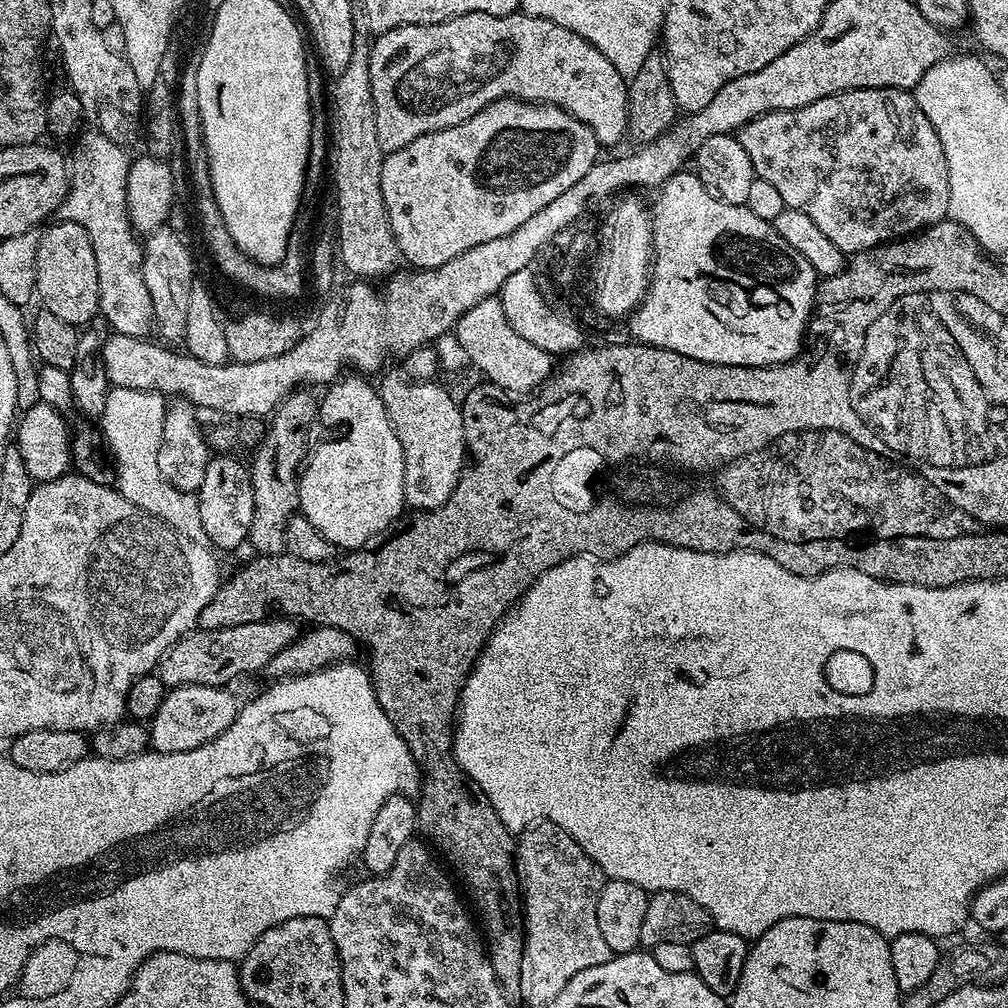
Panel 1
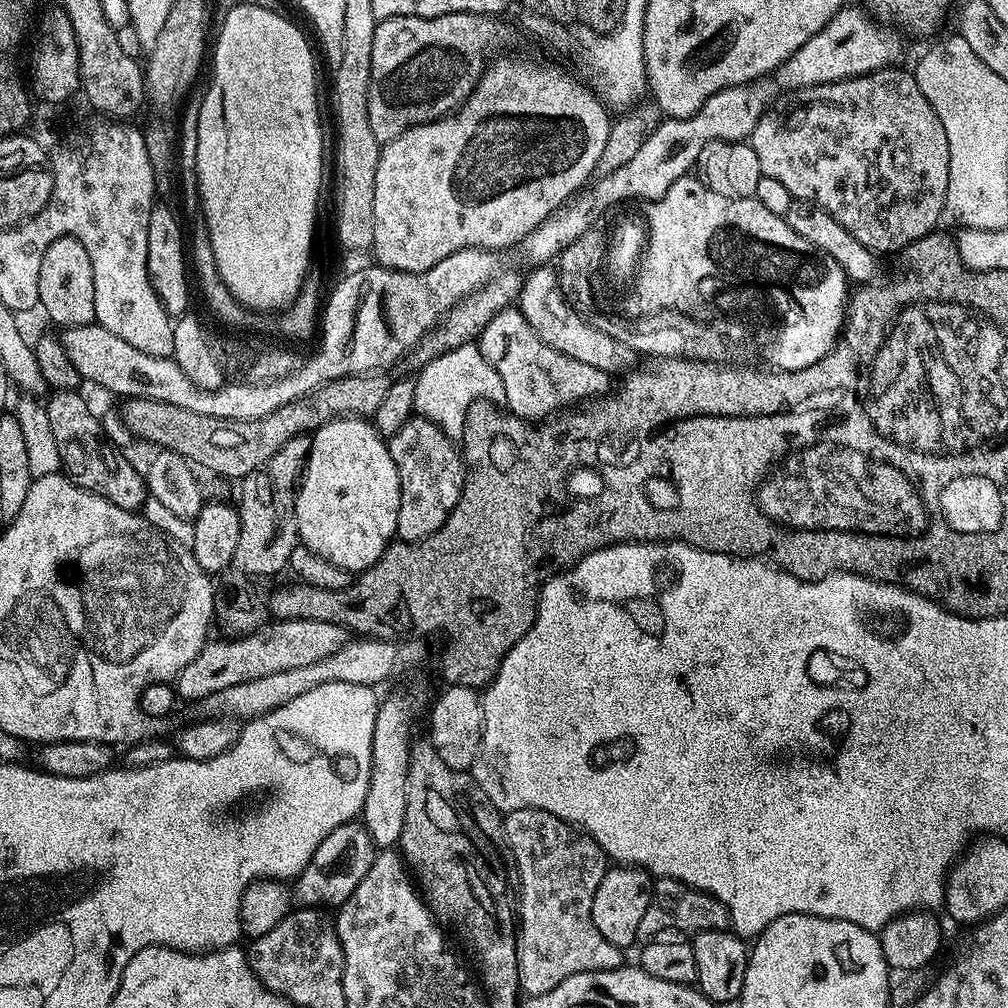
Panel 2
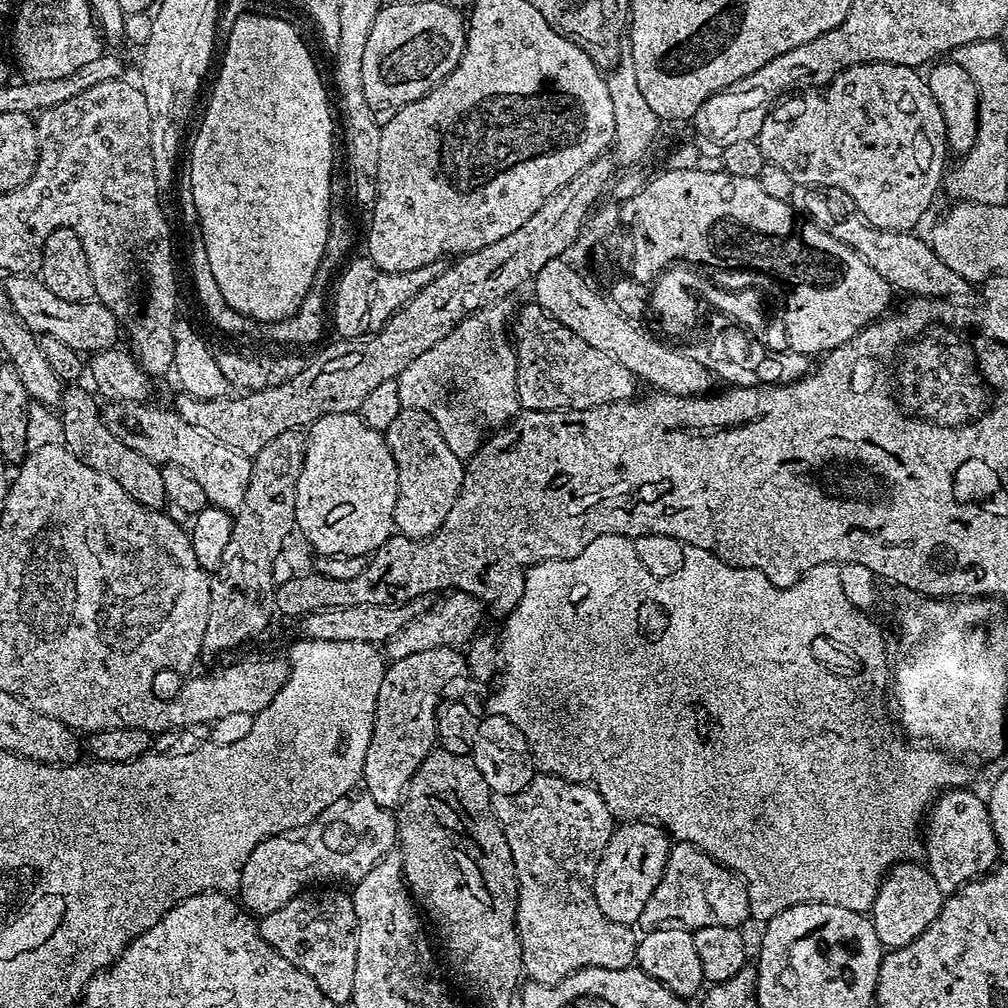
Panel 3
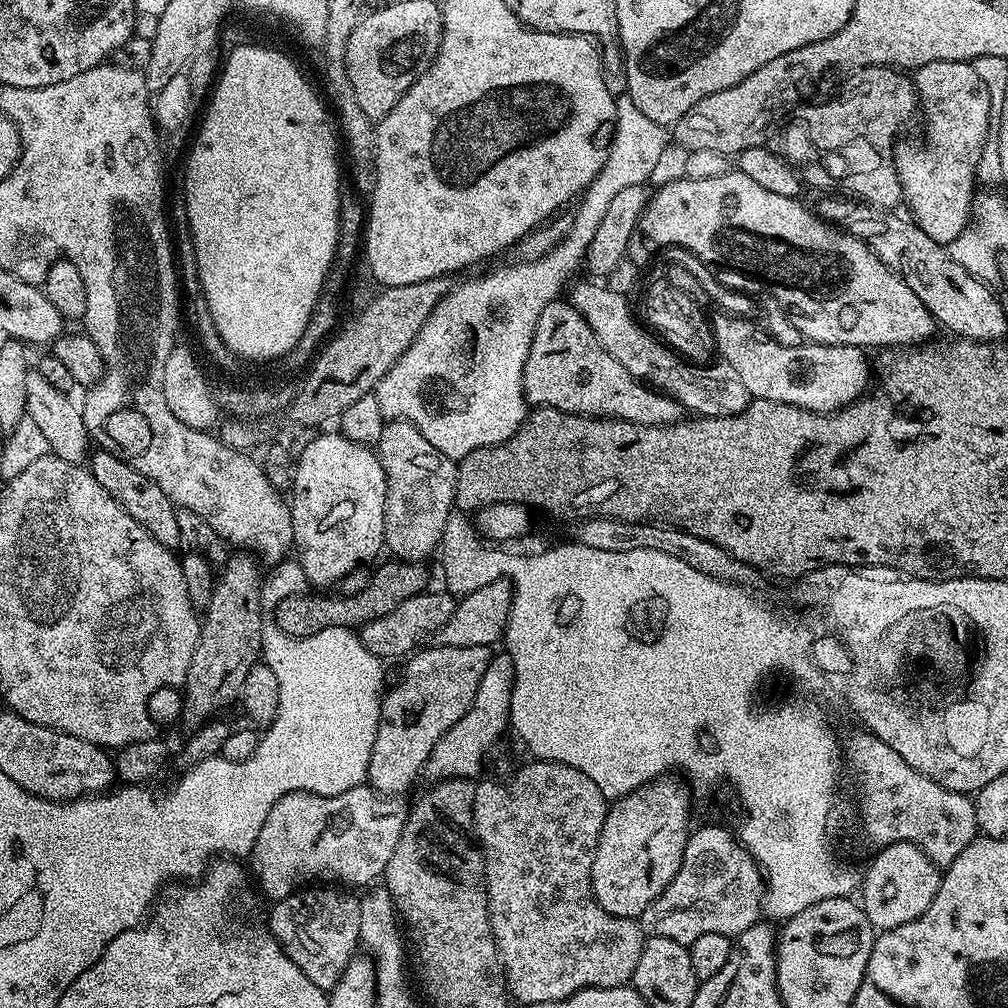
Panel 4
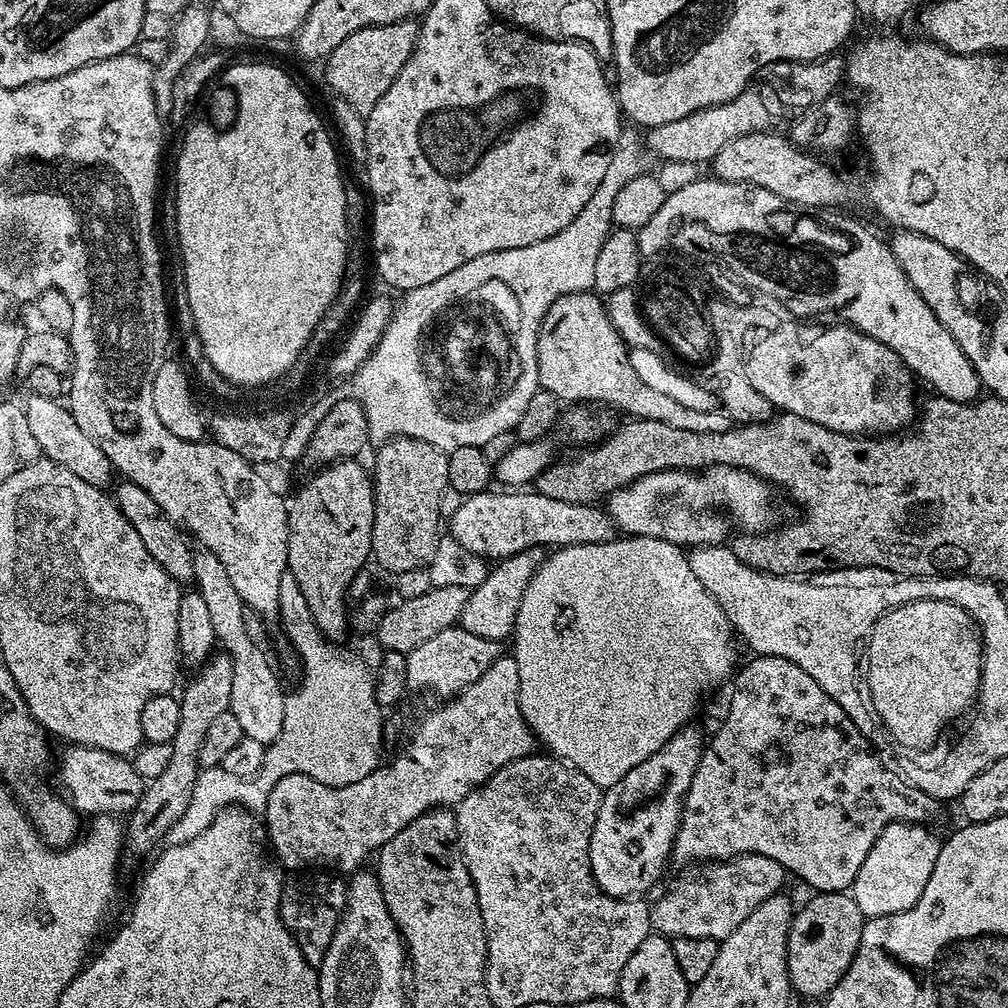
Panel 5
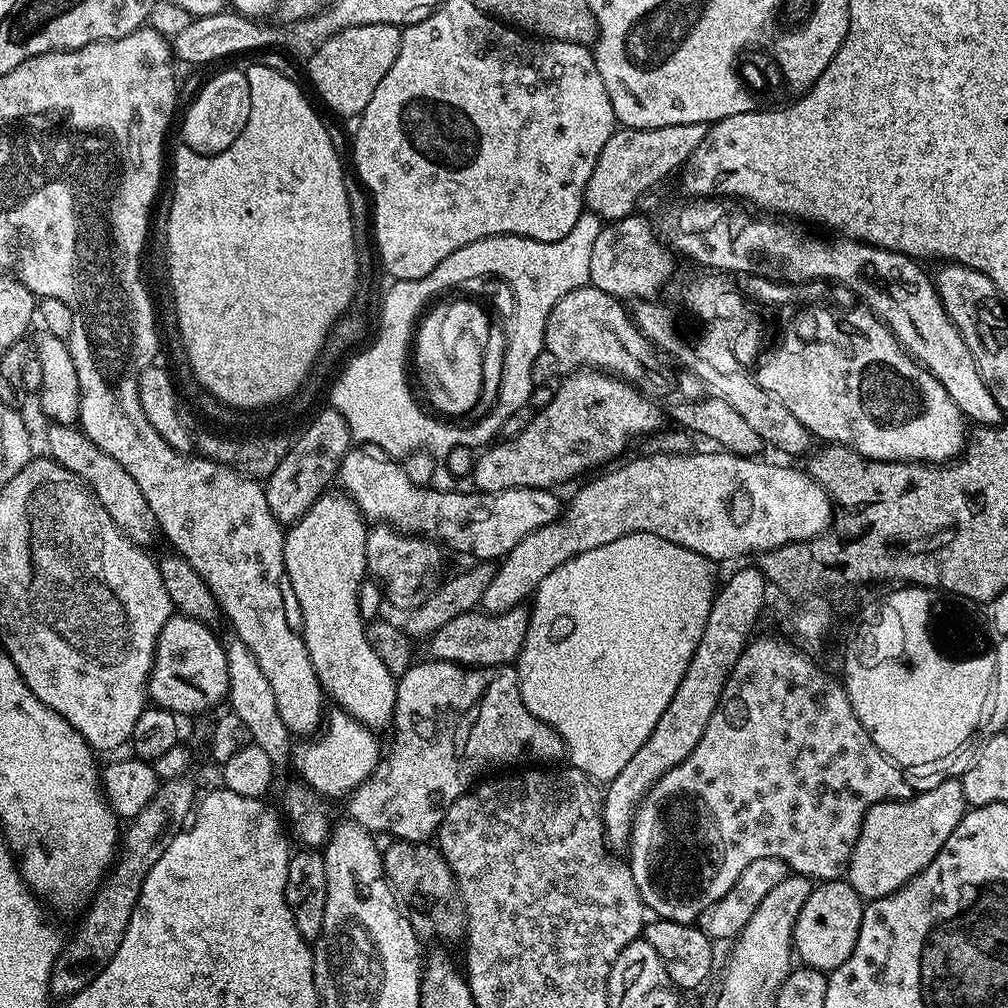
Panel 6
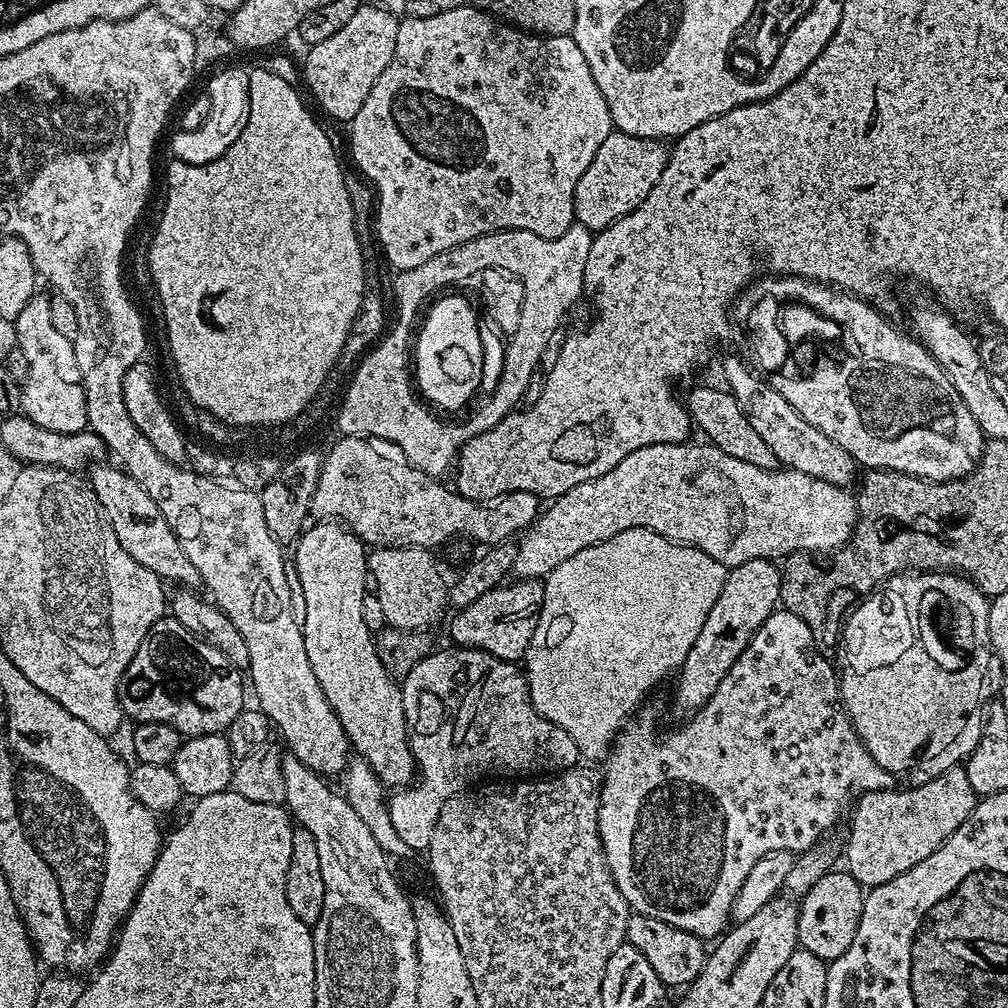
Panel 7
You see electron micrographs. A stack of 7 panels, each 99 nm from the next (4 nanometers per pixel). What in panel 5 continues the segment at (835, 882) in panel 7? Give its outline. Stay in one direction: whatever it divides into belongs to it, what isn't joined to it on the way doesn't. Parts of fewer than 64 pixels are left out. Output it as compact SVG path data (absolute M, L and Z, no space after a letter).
M822 892L813 895L813 900L804 909L797 911L792 918L788 935L788 976L792 980L793 989L804 996L827 997L838 982L846 974L856 951L860 946L865 917L862 910L853 902L848 892Z

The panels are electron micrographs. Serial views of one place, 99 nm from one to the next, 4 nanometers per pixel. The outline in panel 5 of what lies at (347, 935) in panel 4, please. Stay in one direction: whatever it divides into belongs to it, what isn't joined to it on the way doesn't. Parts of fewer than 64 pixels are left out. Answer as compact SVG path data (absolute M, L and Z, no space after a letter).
M316 870L311 874L300 874L297 880L289 879L285 883L280 895L280 917L290 930L292 937L298 942L306 962L310 962L313 966L319 966L324 961L326 950L334 938L334 930L340 925L340 915L344 912L347 903L348 890L345 881L336 874L325 874L323 871Z

